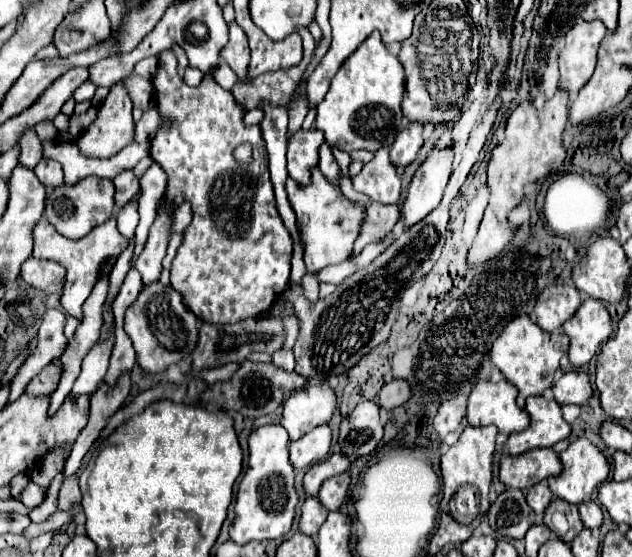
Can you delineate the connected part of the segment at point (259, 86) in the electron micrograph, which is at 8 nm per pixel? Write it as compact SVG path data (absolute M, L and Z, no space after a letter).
M299 30L303 38L303 60L297 66L291 66L289 70L275 70L275 72L265 72L253 78L249 84L237 84L233 86L233 96L239 106L245 110L257 108L263 100L271 100L273 104L287 106L293 98L293 92L303 78L311 56L315 52L315 40L309 34L309 30Z

